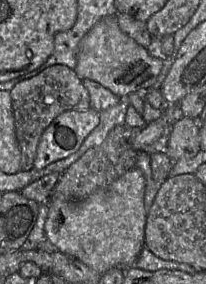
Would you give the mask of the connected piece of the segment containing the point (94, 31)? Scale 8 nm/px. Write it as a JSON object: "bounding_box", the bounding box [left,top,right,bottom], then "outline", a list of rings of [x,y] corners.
{"bounding_box":[74,16,163,97],"outline":[[[115,16],[98,21],[81,39],[74,69],[81,79],[90,79],[109,89],[118,97],[143,93],[151,88],[163,68],[163,60],[152,57],[148,50],[126,35]]]}

